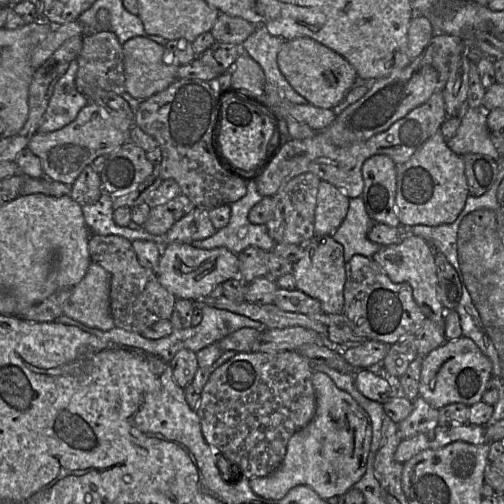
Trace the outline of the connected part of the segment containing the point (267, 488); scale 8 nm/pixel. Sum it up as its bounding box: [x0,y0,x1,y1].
[248,371,372,500]

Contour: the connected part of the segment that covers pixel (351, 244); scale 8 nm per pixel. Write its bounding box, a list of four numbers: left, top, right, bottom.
[331,196,381,263]

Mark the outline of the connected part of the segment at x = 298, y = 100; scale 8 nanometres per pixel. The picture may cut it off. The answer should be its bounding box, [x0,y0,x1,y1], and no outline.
[241,25,308,104]

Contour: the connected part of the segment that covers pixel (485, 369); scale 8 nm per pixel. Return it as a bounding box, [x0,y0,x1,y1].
[419,336,492,410]

